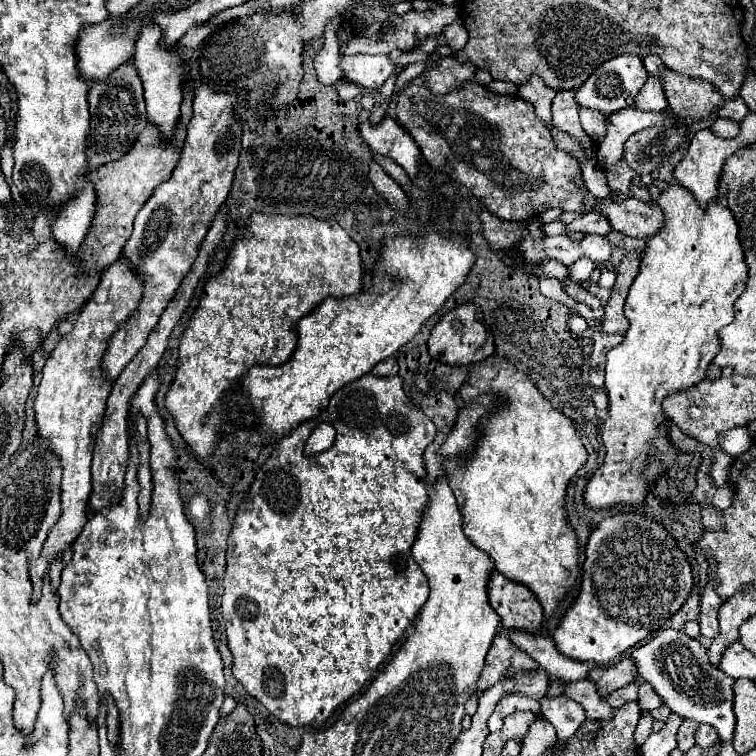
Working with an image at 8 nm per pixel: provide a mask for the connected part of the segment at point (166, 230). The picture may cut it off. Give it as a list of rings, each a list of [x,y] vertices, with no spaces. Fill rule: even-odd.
[[[208,85],[194,89],[194,115],[188,123],[186,143],[172,177],[154,189],[150,201],[140,209],[134,221],[134,231],[124,245],[124,261],[140,271],[144,279],[144,295],[122,327],[110,339],[104,355],[104,371],[114,381],[128,361],[142,349],[148,333],[154,329],[156,319],[166,309],[168,301],[180,287],[180,281],[198,257],[200,243],[204,241],[214,215],[230,193],[234,171],[242,149],[242,125],[234,113],[238,95],[216,91]]]

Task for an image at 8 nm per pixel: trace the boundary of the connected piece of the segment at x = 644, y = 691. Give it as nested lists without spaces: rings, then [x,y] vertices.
[[[640,683],[638,705],[640,705],[642,711],[652,711],[652,709],[658,709],[662,705],[662,701],[660,701],[660,697],[654,693],[654,689],[648,683]]]

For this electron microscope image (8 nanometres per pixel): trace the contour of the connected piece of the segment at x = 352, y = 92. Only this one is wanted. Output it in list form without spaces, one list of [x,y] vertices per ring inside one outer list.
[[[340,79],[338,85],[336,85],[336,91],[338,91],[338,95],[340,95],[342,99],[354,99],[354,97],[360,93],[360,87],[354,85],[354,83],[350,83],[350,81]]]

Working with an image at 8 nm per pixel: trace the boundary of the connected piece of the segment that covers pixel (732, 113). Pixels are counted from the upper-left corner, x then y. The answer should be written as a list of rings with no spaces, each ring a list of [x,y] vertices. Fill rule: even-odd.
[[[736,97],[736,99],[726,99],[724,105],[718,109],[718,116],[728,116],[736,122],[741,122],[748,113],[750,113],[750,109],[744,105],[744,101],[742,101],[740,97]]]

